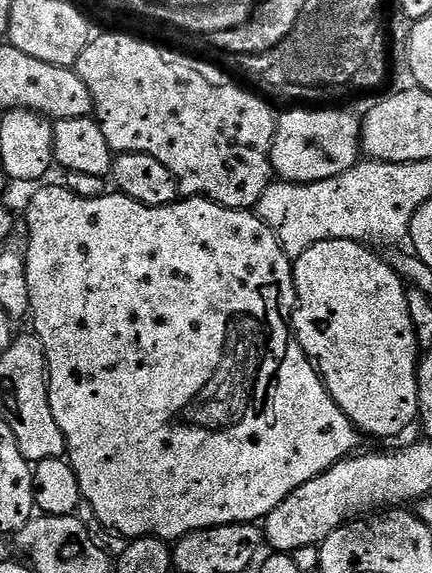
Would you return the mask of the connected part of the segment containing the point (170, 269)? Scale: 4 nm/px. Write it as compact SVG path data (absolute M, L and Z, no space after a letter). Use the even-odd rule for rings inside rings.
M42 184L37 194L29 201L25 209L25 225L29 228L29 249L25 253L25 266L27 267L27 287L29 288L29 308L31 310L32 332L39 338L45 348L45 362L49 364L49 402L51 403L51 415L55 415L55 423L59 423L59 431L65 436L65 448L67 460L72 465L75 475L78 477L81 496L93 508L93 513L109 529L122 533L125 539L136 539L139 537L160 537L166 542L176 542L177 538L185 537L200 529L210 529L220 525L248 525L250 523L264 522L291 491L303 487L311 479L323 475L331 466L354 452L359 438L359 430L353 424L353 420L346 415L335 403L335 399L327 391L325 382L322 381L316 364L310 361L309 356L301 350L301 346L295 340L295 334L290 322L297 307L297 292L293 286L293 261L283 251L279 239L257 217L256 212L248 209L228 209L214 201L208 201L205 197L187 197L178 199L171 205L163 207L151 207L139 203L135 199L125 197L116 191L106 192L104 197L95 199L83 199L75 195L64 184L57 185Z

